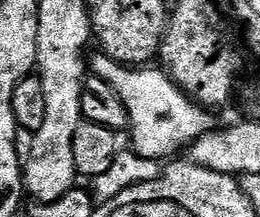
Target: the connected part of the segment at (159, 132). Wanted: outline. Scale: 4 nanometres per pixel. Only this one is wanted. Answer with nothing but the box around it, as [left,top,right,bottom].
[91,53,215,160]

